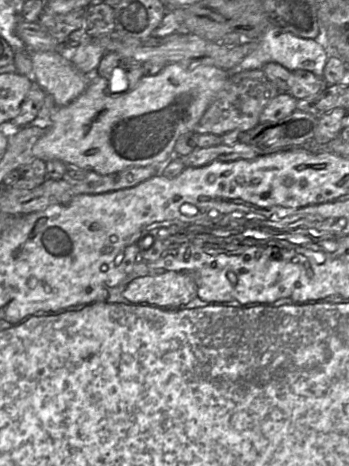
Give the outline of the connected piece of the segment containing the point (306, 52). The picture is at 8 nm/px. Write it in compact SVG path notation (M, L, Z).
M269 25L263 34L254 41L256 41L256 48L248 54L244 61L236 66L238 73L262 69L265 64L275 62L291 72L296 70L307 70L317 77L324 78L324 68L330 57L330 52L322 43L321 39L300 38L289 32L280 30L273 25Z

